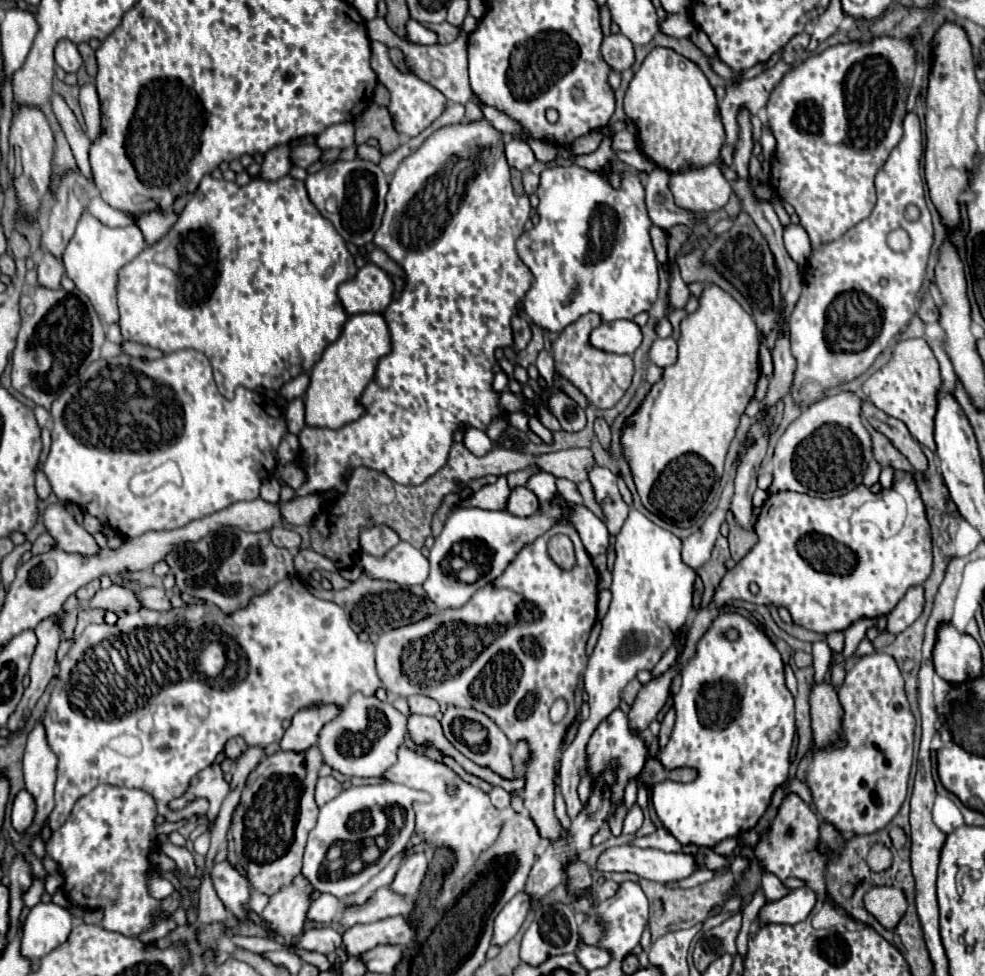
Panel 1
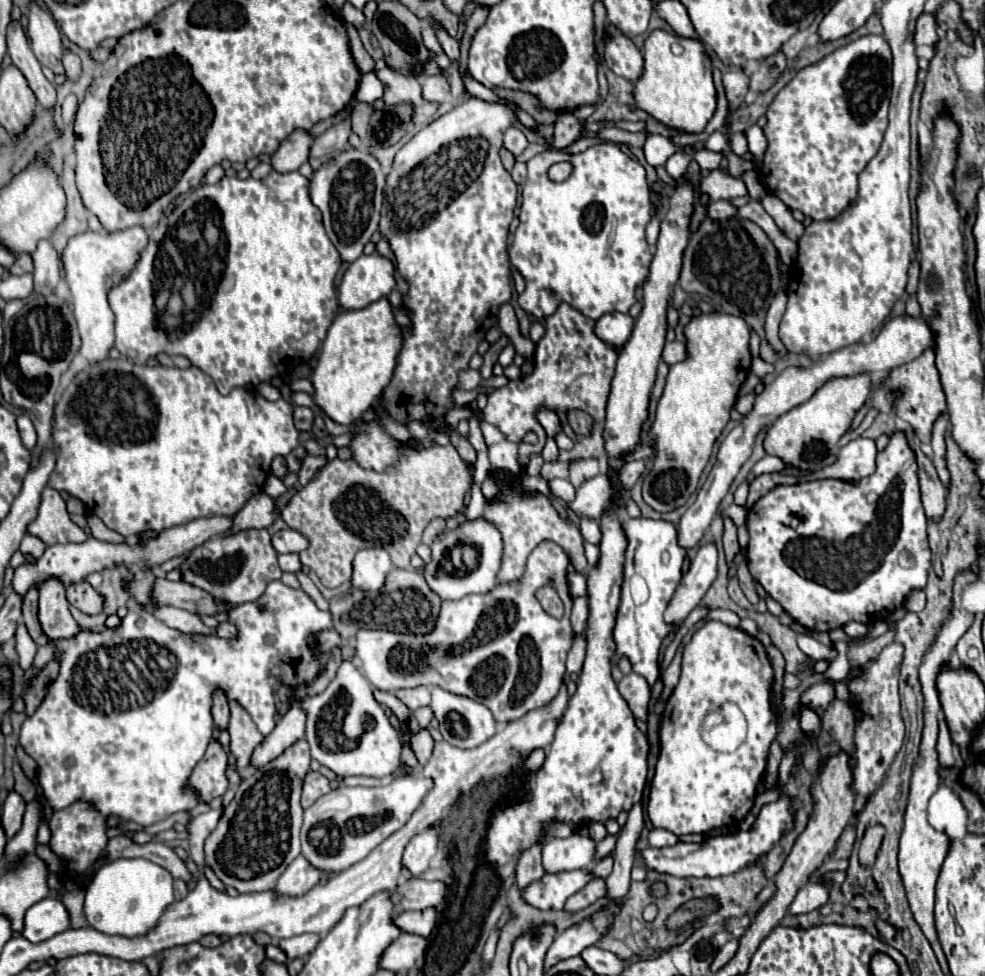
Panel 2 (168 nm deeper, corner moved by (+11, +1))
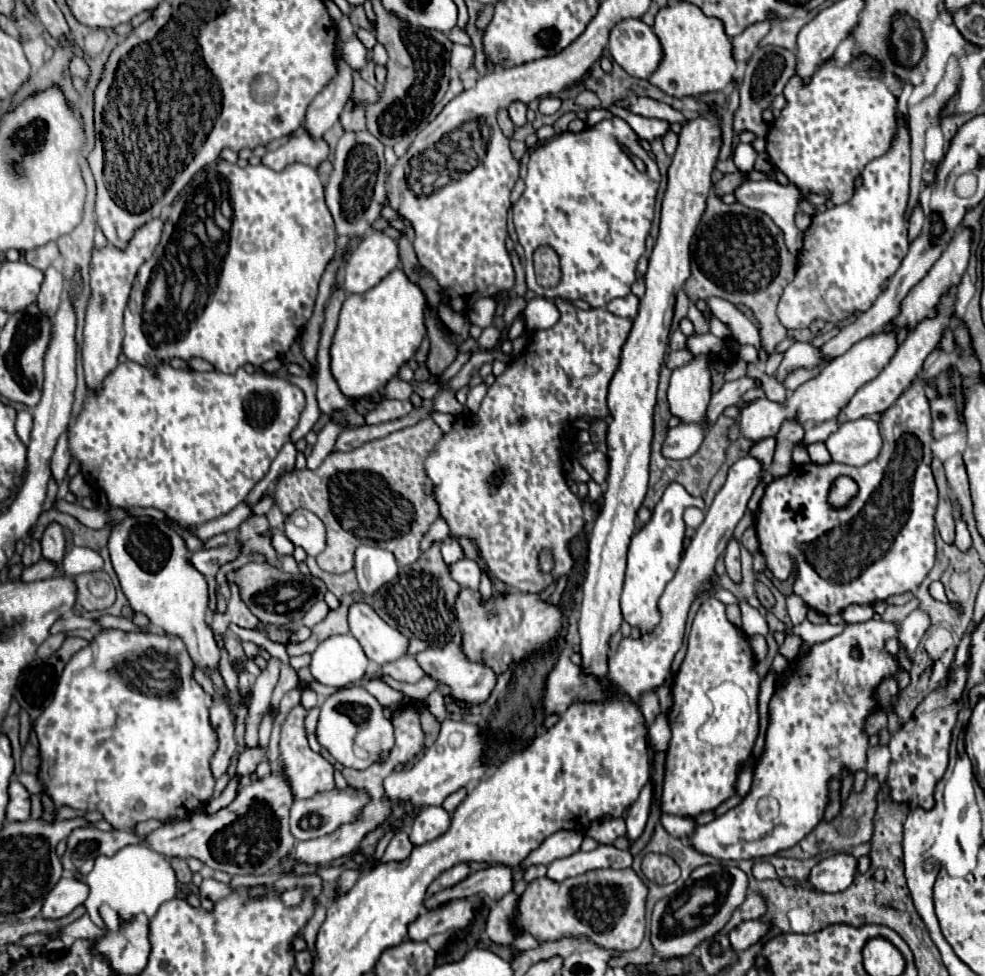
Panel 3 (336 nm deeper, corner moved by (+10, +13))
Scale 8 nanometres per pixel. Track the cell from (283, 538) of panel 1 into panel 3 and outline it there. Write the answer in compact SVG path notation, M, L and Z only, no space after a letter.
M297 509L295 513L291 513L287 519L285 519L285 535L289 537L289 541L297 547L303 547L307 555L319 555L323 549L325 549L325 525L323 521L313 515L311 511L307 509Z

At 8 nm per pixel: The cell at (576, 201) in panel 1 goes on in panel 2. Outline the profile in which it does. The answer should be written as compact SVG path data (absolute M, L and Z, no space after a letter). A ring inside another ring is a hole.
M598 143L580 155L548 149L532 157L528 161L526 183L522 185L520 225L508 251L510 263L526 281L526 289L518 297L518 305L538 321L554 315L560 303L572 305L590 319L600 319L604 313L612 311L628 313L628 309L636 303L636 287L642 287L650 273L652 253L646 243L646 225L650 219L650 191L644 167L622 153L616 143ZM560 161L570 161L574 169L566 181L554 183L548 177L548 169Z

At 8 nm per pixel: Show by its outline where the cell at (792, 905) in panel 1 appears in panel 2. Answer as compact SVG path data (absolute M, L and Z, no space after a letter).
M806 883L796 893L792 905L788 907L788 913L800 915L800 913L808 913L808 911L822 907L822 903L826 903L826 899L828 899L828 889L830 889L830 885L826 885L826 883Z

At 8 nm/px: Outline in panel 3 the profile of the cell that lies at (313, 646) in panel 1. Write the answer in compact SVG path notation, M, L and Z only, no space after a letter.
M105 629L101 631L87 647L77 651L71 661L67 663L63 675L59 677L59 685L55 691L53 701L49 707L39 715L35 721L35 733L39 739L39 755L41 755L41 767L39 767L39 779L45 785L45 793L51 795L55 805L69 805L73 809L81 811L99 811L107 823L111 823L113 829L133 829L139 821L181 821L195 813L199 807L207 805L213 797L215 777L211 773L211 759L217 751L217 733L209 725L209 695L201 689L201 685L193 679L193 661L187 655L187 649L183 647L183 641L175 635L155 635L155 633L125 633L119 629Z

